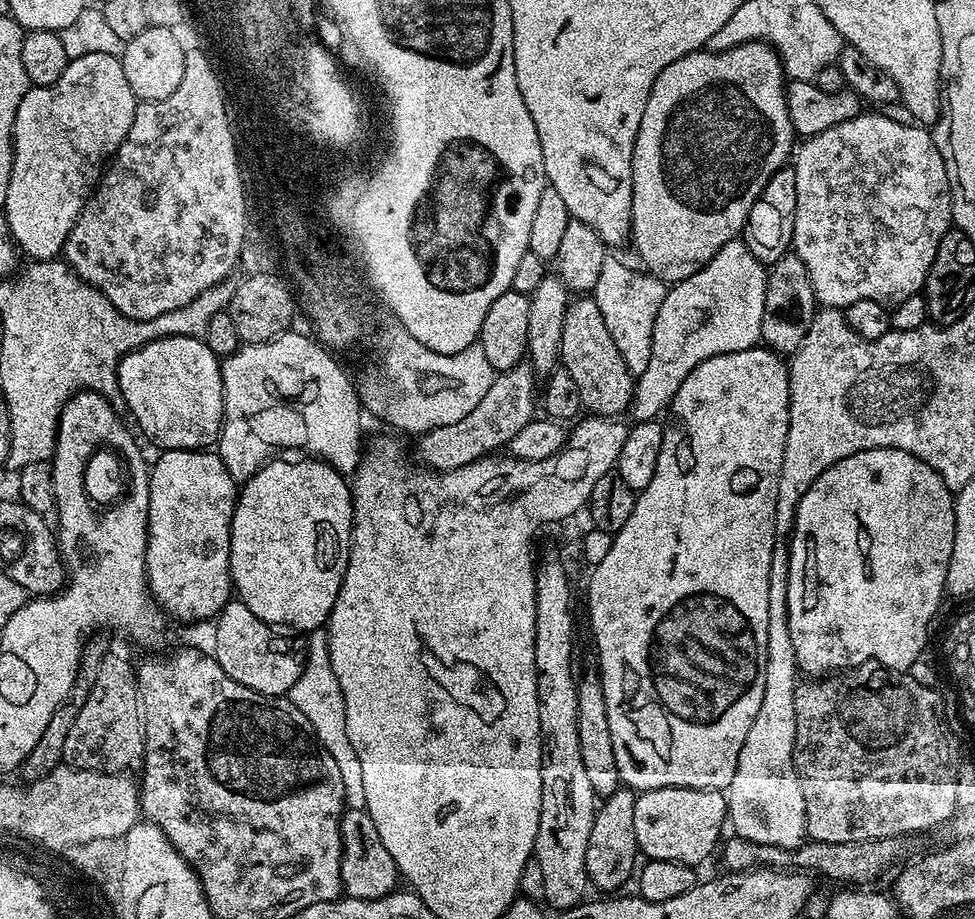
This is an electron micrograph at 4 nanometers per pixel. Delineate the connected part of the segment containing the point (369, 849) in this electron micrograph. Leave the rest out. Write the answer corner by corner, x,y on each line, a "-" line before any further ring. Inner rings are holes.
348,808
340,818
340,882
343,891
354,900
377,900
386,898
397,891
402,877
396,868
394,858
390,858
390,850
382,846
382,838
378,838
378,826
374,826
374,818
364,808

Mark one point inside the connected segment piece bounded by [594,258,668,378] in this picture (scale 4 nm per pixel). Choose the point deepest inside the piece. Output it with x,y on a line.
629,300

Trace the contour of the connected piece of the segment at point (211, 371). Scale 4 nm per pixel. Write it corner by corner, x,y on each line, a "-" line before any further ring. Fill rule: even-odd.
164,336
161,340
149,340
120,359
116,371
119,395
124,395
137,426
157,444
157,449
208,450
219,441
220,430
224,426
221,363
221,357
213,353
203,339
195,336

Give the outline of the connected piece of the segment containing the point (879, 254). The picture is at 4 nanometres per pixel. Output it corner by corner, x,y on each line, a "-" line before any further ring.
861,114
850,118
850,122
842,122
838,126
830,126
830,130
822,130
822,134
807,137
804,144
795,149
794,167
796,170
796,193
798,206
794,206
794,234
792,248
802,262
806,262
806,274
810,274
810,286
814,290
817,301
825,308
847,308
850,302
858,302
862,298
877,300
879,304
888,306
897,300
905,300
917,295
923,289
930,266
938,254
938,242
953,227
952,218
952,181
950,164
940,153
938,145
932,141
927,127
915,123
903,124
900,120
891,120
888,116
868,116

